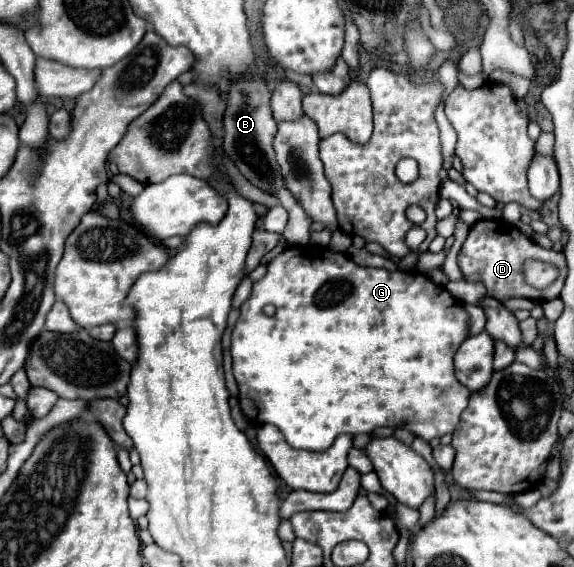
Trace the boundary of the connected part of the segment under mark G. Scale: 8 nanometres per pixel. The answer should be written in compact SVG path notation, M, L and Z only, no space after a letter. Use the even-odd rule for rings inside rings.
M289 246L277 258L267 264L267 276L253 284L251 296L239 308L239 320L231 332L231 356L233 376L239 386L239 404L245 416L253 422L275 424L285 440L299 450L327 450L339 434L371 434L375 428L405 428L425 442L453 434L461 422L461 414L467 408L471 392L455 378L453 356L461 342L469 336L469 314L465 304L455 300L443 286L437 286L421 272L389 272L385 268L357 266L347 254L333 252L329 248L313 248L305 254L303 246ZM265 304L273 304L277 310L273 316L263 312Z

